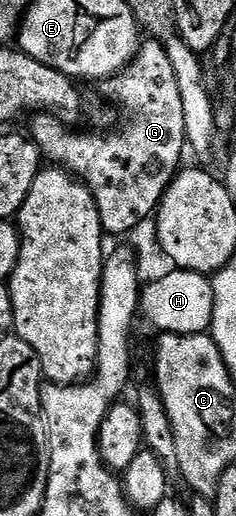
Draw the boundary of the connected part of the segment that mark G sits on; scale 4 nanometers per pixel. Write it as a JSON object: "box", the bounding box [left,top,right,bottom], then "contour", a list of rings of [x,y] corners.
{"box":[31,41,187,236],"contour":[[[145,41],[140,44],[137,56],[134,57],[133,61],[129,64],[127,69],[123,73],[113,77],[109,82],[104,84],[105,95],[118,107],[119,110],[125,114],[125,124],[122,125],[118,131],[113,131],[110,135],[80,135],[79,132],[75,131],[72,126],[66,125],[58,118],[56,114],[53,113],[41,113],[38,114],[37,120],[33,123],[33,132],[31,132],[31,138],[34,143],[37,144],[37,148],[40,149],[42,156],[52,166],[59,167],[63,171],[69,172],[70,175],[81,180],[86,187],[89,188],[89,192],[95,197],[97,202],[97,208],[101,214],[101,226],[110,236],[113,235],[125,235],[128,231],[133,231],[145,218],[152,216],[156,212],[157,208],[161,206],[161,199],[165,196],[165,190],[173,183],[174,179],[177,178],[178,171],[182,170],[183,163],[181,163],[181,158],[184,157],[185,153],[187,155],[187,124],[184,120],[183,113],[183,100],[179,93],[179,84],[175,77],[175,71],[172,68],[171,60],[165,52],[164,45],[156,41]]]}

